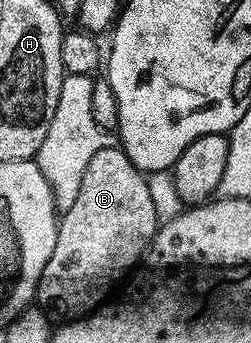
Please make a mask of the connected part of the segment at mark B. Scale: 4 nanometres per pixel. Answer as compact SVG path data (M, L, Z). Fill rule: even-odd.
M106 144L95 152L87 164L74 205L62 213L58 221L55 249L37 284L38 303L50 313L57 312L66 316L79 316L92 311L108 297L107 292L124 270L130 267L131 270L138 263L158 227L159 217L146 175L138 171L119 146Z

